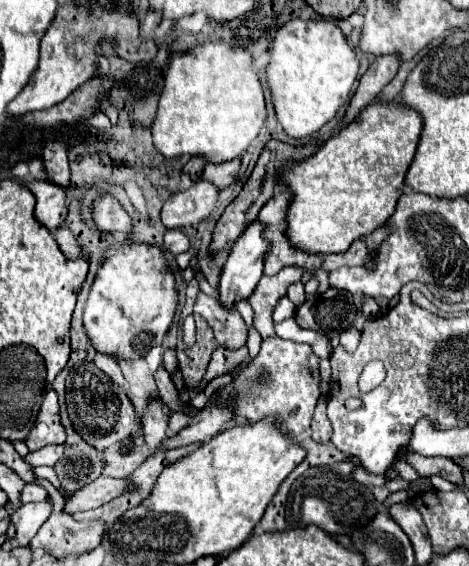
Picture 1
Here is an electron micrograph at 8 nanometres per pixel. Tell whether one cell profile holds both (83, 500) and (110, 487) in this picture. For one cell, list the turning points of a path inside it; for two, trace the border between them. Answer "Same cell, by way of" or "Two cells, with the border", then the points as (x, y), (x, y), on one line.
Same cell, by way of (96, 495)

